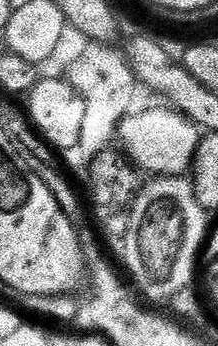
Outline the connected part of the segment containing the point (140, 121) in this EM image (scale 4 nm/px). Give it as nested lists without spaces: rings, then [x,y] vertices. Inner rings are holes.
[[[162,109],[143,110],[140,114],[131,112],[120,123],[117,138],[119,142],[123,141],[122,149],[126,157],[140,171],[148,170],[148,175],[151,176],[178,178],[186,175],[192,169],[195,153],[199,147],[201,130],[178,110]]]

